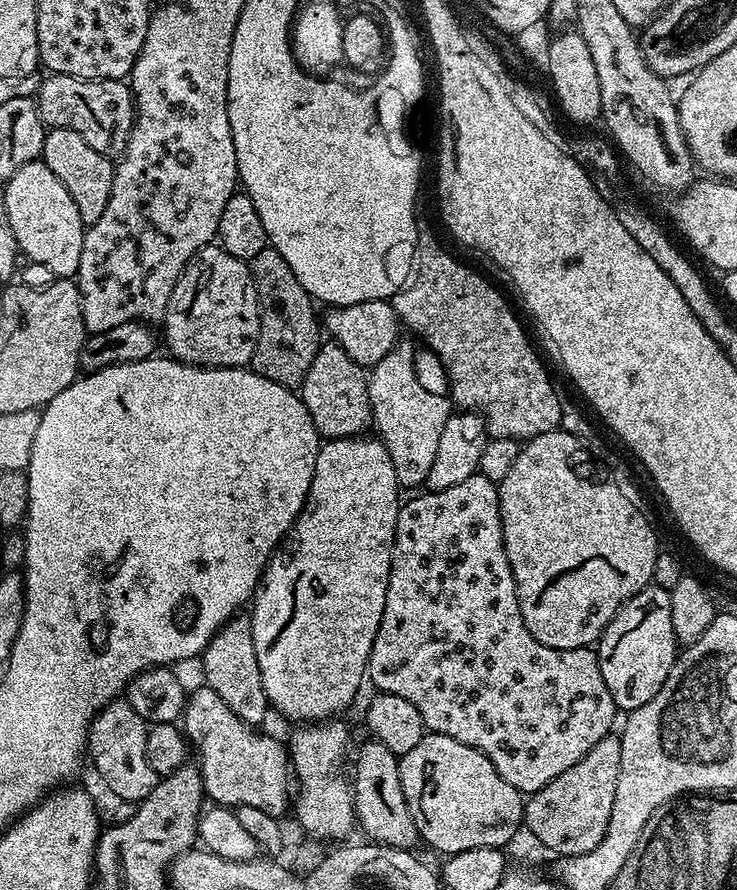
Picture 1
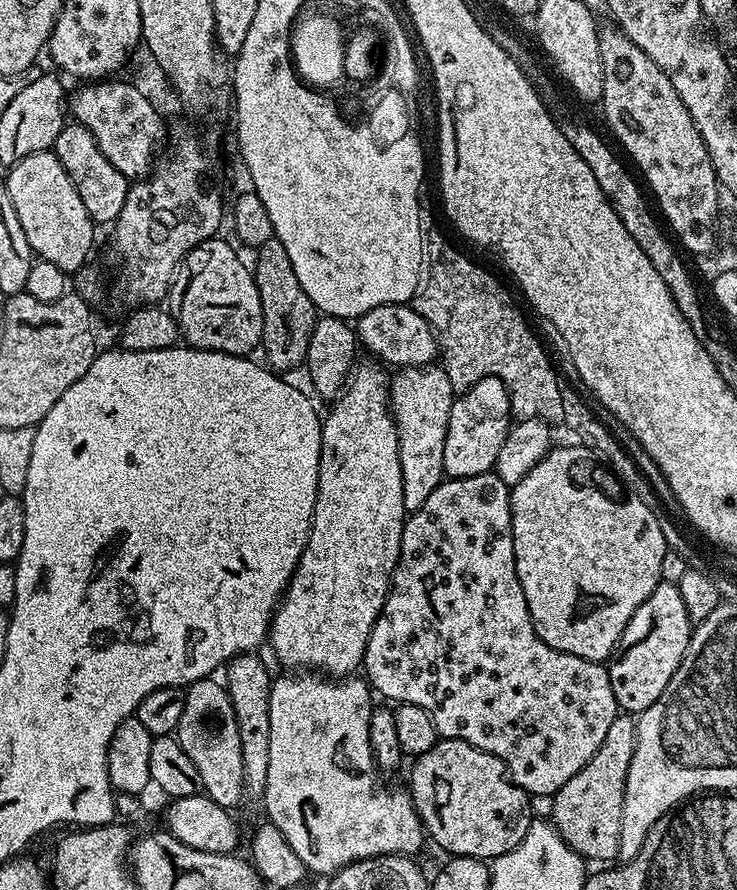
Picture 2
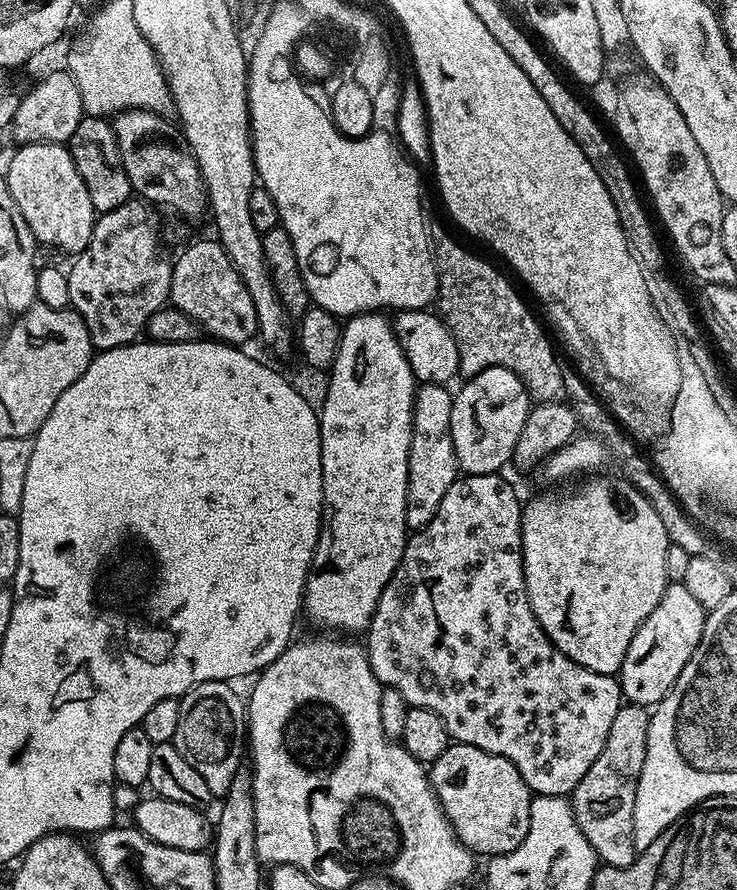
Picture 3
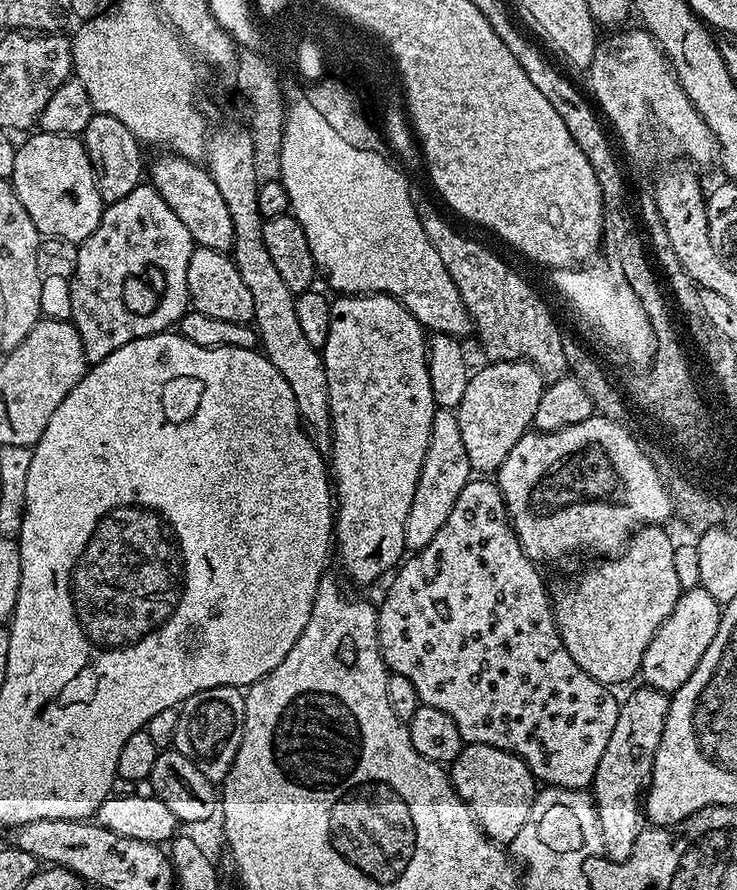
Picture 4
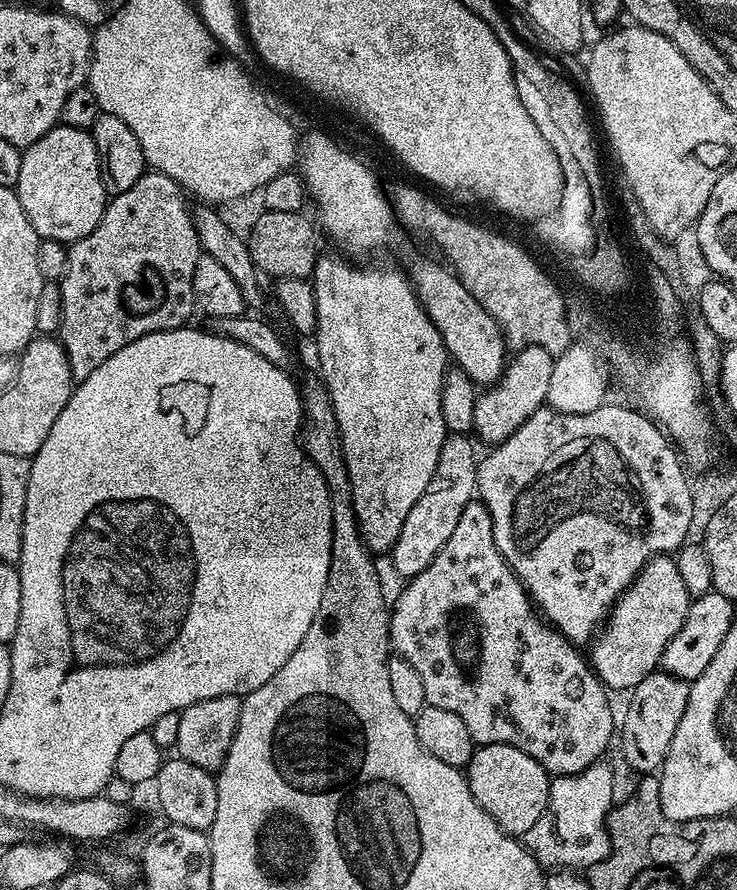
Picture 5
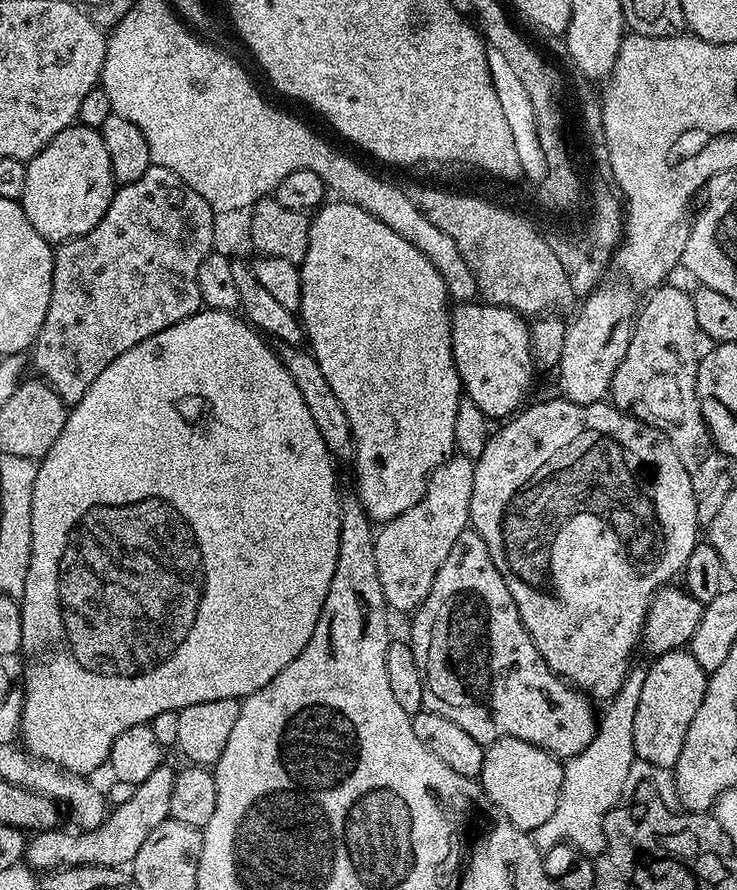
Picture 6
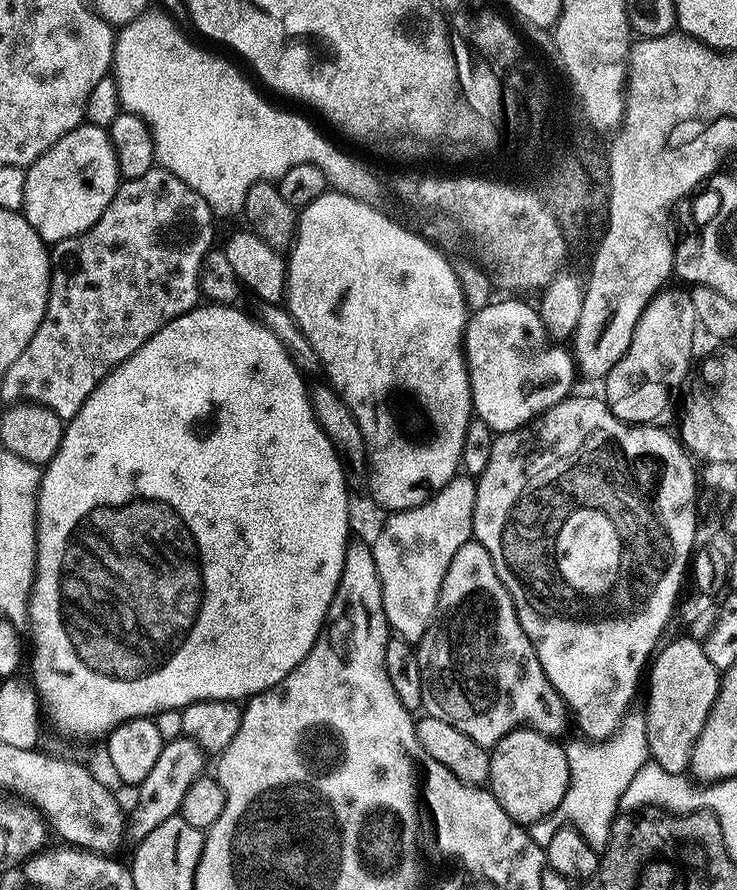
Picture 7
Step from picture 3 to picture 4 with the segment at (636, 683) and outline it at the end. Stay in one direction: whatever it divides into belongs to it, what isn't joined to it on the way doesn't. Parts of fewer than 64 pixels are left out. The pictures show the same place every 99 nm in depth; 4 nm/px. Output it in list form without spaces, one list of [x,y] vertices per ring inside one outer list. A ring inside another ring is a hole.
[[[690,588],[681,591],[670,618],[666,618],[666,622],[662,622],[658,634],[654,634],[650,646],[646,646],[646,654],[642,654],[642,666],[638,673],[639,679],[647,687],[656,688],[659,692],[671,694],[678,691],[682,682],[686,682],[686,678],[690,678],[690,674],[694,674],[694,666],[698,666],[698,662],[702,662],[702,654],[706,654],[706,646],[710,646],[710,642],[714,642],[714,634],[718,634],[721,611],[721,604],[714,598],[710,598],[710,594],[706,594],[704,588]]]

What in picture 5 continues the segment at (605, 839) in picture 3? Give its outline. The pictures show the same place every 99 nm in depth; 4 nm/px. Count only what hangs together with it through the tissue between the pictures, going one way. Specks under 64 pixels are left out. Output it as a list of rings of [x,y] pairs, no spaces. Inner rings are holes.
[[[657,670],[650,673],[636,688],[631,689],[628,700],[628,713],[624,716],[624,725],[618,728],[618,744],[624,751],[624,760],[636,771],[636,774],[652,774],[663,765],[670,750],[670,738],[682,722],[682,713],[686,710],[688,690],[687,680],[680,680],[668,672]]]

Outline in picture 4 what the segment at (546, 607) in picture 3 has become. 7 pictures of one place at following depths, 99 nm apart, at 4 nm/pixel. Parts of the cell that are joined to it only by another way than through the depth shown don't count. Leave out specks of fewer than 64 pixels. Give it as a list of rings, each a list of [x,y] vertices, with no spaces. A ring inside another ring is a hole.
[[[645,526],[633,532],[622,552],[596,562],[569,588],[562,589],[560,597],[555,597],[556,625],[566,650],[570,650],[570,658],[574,658],[574,662],[578,662],[578,666],[582,666],[582,670],[586,670],[586,674],[598,682],[617,686],[627,680],[635,681],[642,666],[642,654],[646,654],[646,646],[650,646],[654,634],[658,634],[662,622],[670,618],[678,602],[682,590],[674,570],[676,544],[664,531],[660,526]]]

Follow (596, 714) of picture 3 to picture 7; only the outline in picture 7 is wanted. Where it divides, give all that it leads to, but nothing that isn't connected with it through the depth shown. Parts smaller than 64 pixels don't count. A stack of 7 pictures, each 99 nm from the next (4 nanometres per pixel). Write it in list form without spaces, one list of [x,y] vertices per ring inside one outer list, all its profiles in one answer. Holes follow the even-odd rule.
[[[475,538],[467,540],[458,549],[458,554],[454,554],[454,562],[450,562],[450,570],[446,570],[446,578],[442,578],[442,590],[438,598],[436,617],[432,620],[431,626],[428,627],[428,633],[419,640],[416,657],[418,658],[418,666],[422,670],[423,711],[434,718],[442,718],[442,722],[450,722],[450,726],[454,726],[454,730],[462,730],[462,734],[466,734],[466,738],[474,738],[474,742],[478,742],[486,749],[491,749],[503,736],[521,726],[536,728],[540,732],[545,732],[548,736],[556,738],[561,735],[559,732],[567,724],[570,724],[568,708],[564,705],[564,700],[558,694],[558,690],[554,690],[550,678],[546,678],[546,670],[542,670],[542,662],[538,662],[538,654],[534,650],[526,630],[522,630],[522,626],[518,622],[518,614],[512,601],[512,595],[508,593],[502,578],[498,578],[498,574],[494,570],[494,558],[490,558],[486,546],[482,546]]]

